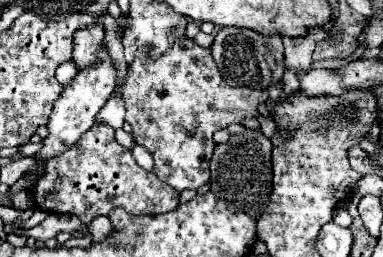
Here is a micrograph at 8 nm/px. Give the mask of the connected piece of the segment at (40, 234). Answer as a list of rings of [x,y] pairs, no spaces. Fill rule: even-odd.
[[[49,214],[41,224],[23,230],[25,236],[33,236],[35,240],[46,240],[56,237],[59,232],[73,232],[77,228],[83,228],[83,234],[89,234],[85,230],[85,226],[77,220],[77,216],[57,216],[57,214]]]

